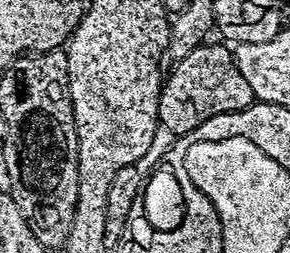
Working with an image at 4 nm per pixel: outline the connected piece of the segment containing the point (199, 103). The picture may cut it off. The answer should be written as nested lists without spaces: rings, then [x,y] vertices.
[[[203,43],[173,62],[174,70],[171,73],[169,70],[162,83],[162,93],[158,96],[158,124],[161,128],[181,135],[196,131],[196,127],[212,119],[212,115],[240,111],[255,104],[252,87],[248,87],[244,75],[240,75],[233,52],[225,44],[222,45]]]

